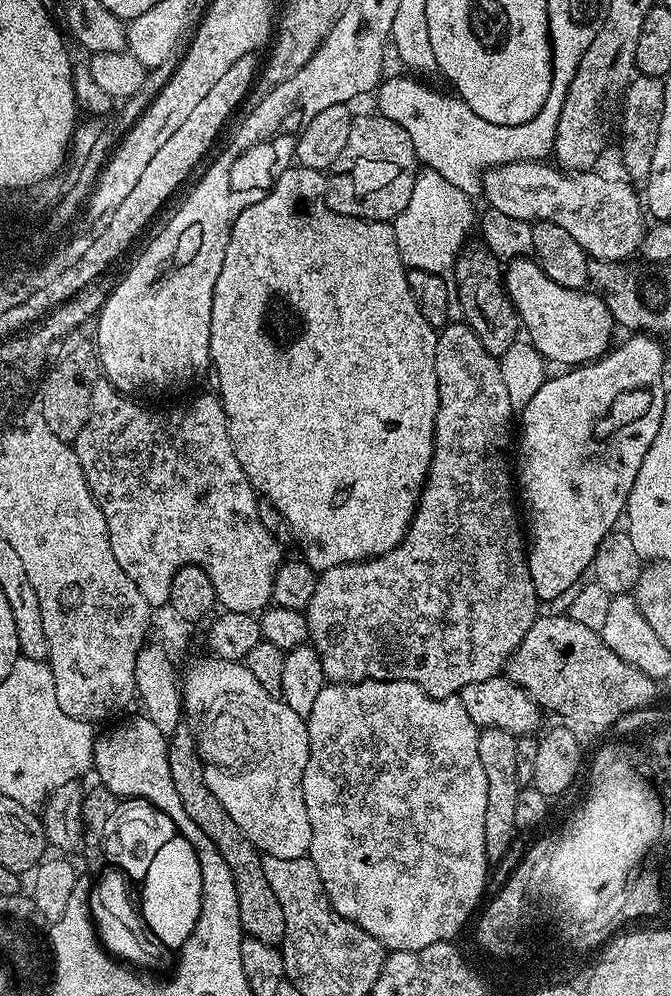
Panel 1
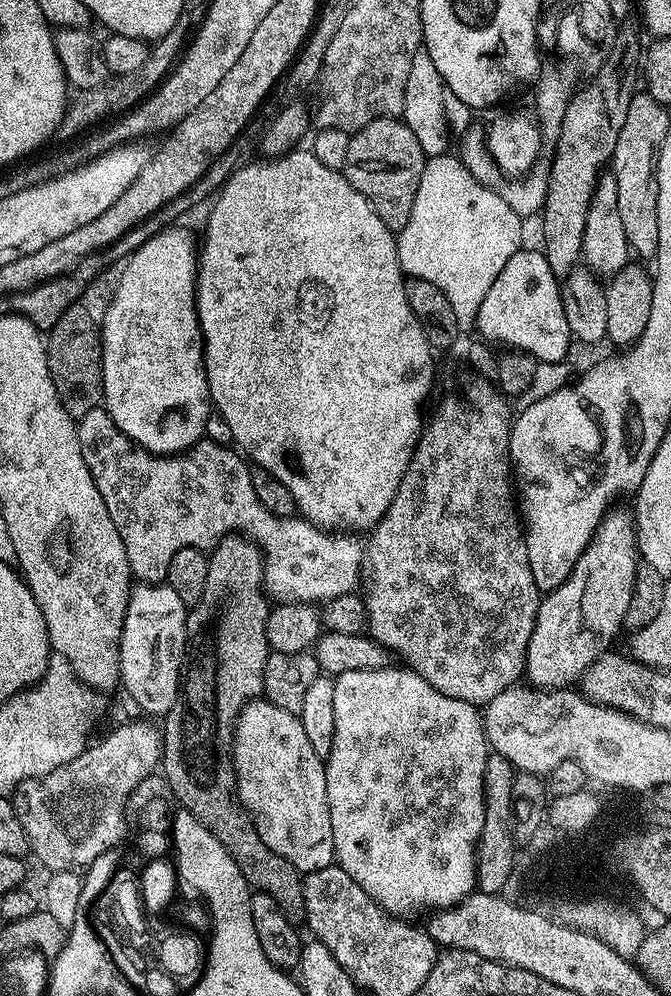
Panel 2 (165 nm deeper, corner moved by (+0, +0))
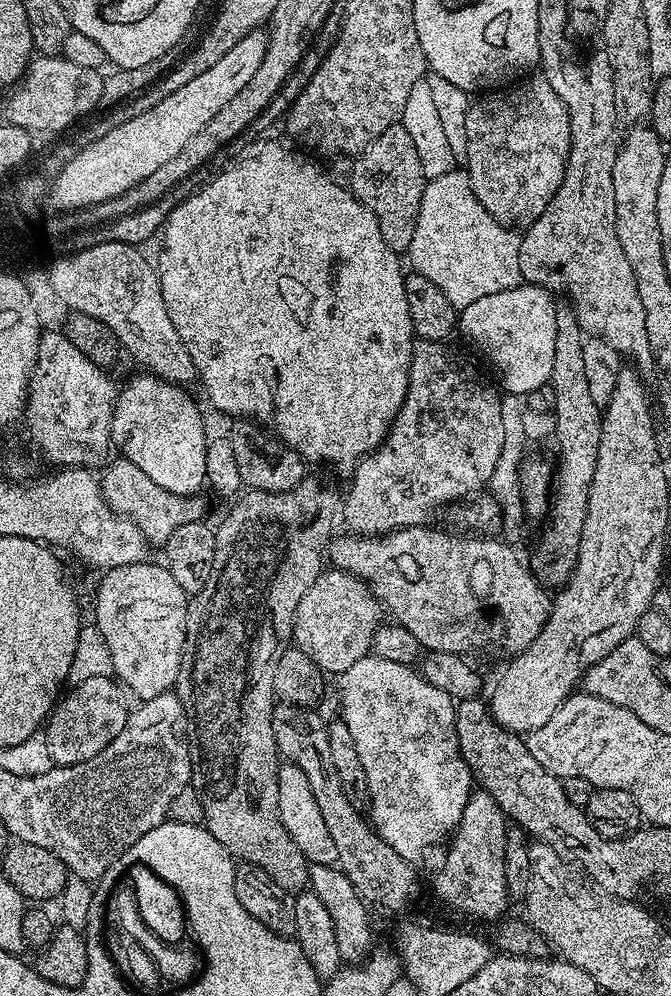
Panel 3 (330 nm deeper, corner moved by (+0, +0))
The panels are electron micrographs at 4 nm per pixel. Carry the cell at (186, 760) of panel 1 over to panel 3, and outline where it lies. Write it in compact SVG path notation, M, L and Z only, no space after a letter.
M305 478L301 480L298 486L294 486L290 490L285 492L253 492L251 490L245 491L243 495L235 501L236 505L228 512L228 517L221 522L220 526L215 529L216 533L216 549L214 550L214 562L213 569L210 573L210 580L206 583L206 586L202 591L191 597L188 606L188 617L186 618L186 634L184 635L184 653L182 654L182 662L180 663L180 669L178 670L178 678L176 679L175 693L179 696L180 701L184 704L185 713L190 717L190 728L191 731L196 731L196 744L194 740L194 748L198 753L198 763L194 768L194 787L200 794L202 802L202 810L204 811L203 827L207 828L210 834L214 834L214 838L218 838L218 842L222 842L222 846L234 857L237 861L245 864L253 864L256 867L261 867L266 874L270 874L270 878L274 882L278 882L278 885L282 886L283 890L286 890L293 894L299 894L309 887L308 882L308 870L309 863L305 856L302 854L302 850L298 850L298 846L294 846L294 838L290 838L290 834L286 830L286 826L282 826L280 821L280 811L278 810L278 778L276 777L278 771L278 753L276 751L276 739L274 738L274 726L272 725L272 709L274 707L274 693L275 693L275 667L278 666L278 660L282 658L282 654L286 645L292 640L292 623L296 617L296 611L298 610L298 602L302 602L302 594L306 594L306 590L310 590L310 586L314 586L314 582L318 579L322 569L326 564L326 545L333 539L334 531L332 532L332 519L337 519L338 516L338 496L331 492L324 484L315 484L311 478Z

